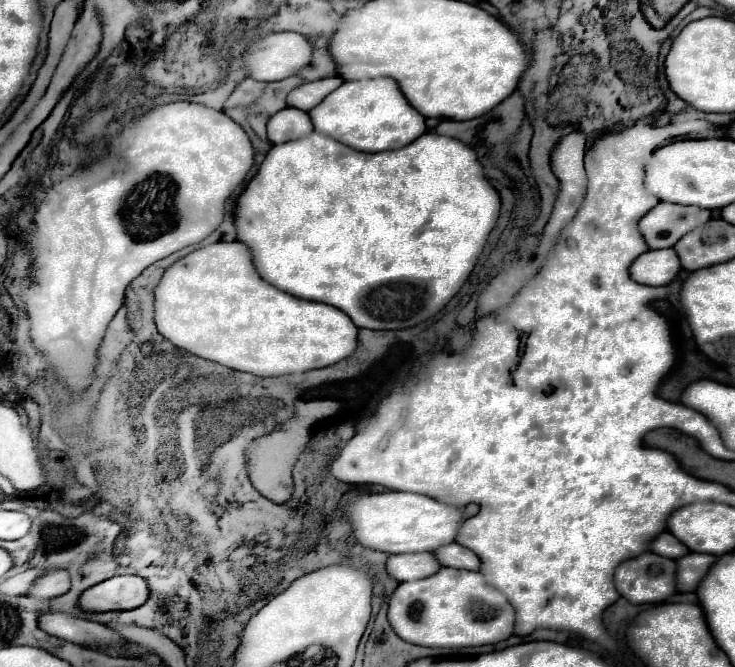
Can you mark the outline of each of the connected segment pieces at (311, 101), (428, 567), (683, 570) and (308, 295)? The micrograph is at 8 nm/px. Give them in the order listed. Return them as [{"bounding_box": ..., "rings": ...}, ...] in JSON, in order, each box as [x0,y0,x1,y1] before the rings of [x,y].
[{"bounding_box":[289,77,343,111],"rings":[[[329,77],[329,79],[319,79],[319,81],[305,83],[305,85],[297,87],[297,89],[293,89],[293,93],[289,93],[289,107],[309,111],[309,109],[317,107],[341,83],[343,83],[341,77]]]},{"bounding_box":[387,551,443,581],"rings":[[[431,551],[423,553],[405,553],[405,555],[391,555],[387,559],[387,571],[397,581],[415,581],[425,579],[437,573],[443,565]]]},{"bounding_box":[677,553,717,593],"rings":[[[691,553],[689,557],[677,561],[677,589],[683,593],[697,591],[699,583],[715,565],[715,561],[717,557],[705,553]]]},{"bounding_box":[235,131,501,331],"rings":[[[313,131],[309,137],[271,147],[259,173],[251,179],[251,183],[245,189],[245,203],[243,203],[243,195],[239,197],[237,219],[235,219],[237,239],[249,245],[261,277],[271,285],[277,285],[281,291],[293,293],[295,297],[301,299],[333,305],[345,311],[357,327],[393,329],[393,331],[409,329],[437,315],[459,293],[459,289],[469,279],[473,267],[477,265],[477,261],[469,261],[469,257],[453,257],[453,253],[449,253],[449,257],[441,257],[441,249],[449,249],[449,245],[441,245],[441,233],[437,233],[437,209],[441,209],[441,197],[449,197],[449,209],[501,209],[501,197],[485,177],[483,165],[479,163],[475,149],[471,149],[459,139],[443,137],[437,133],[423,133],[417,141],[409,143],[405,149],[385,151],[385,153],[361,153],[327,135]]]}]

